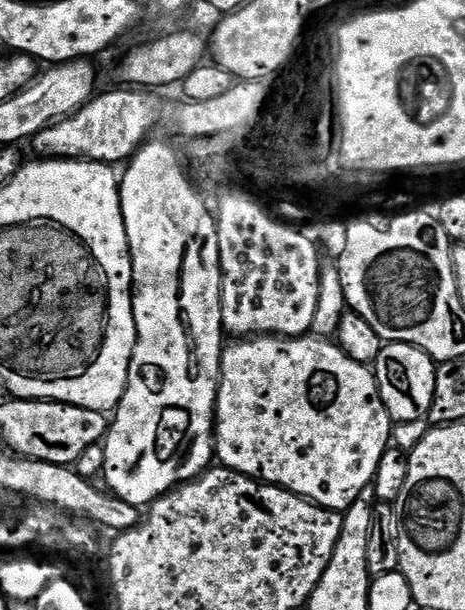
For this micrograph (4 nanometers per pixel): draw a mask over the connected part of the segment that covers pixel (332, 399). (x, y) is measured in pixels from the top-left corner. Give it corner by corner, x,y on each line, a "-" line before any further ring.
316,335
302,337
253,337
239,339
228,344
223,350
223,362
219,368
219,394
215,400
215,457
224,469
232,469
253,477
257,481
268,485
278,485
280,489
287,489
296,493
298,497
305,497
320,505
323,509
345,511
355,501
364,496
363,493
371,485
371,480
379,473
379,464
387,453
387,444
391,441
393,422
389,411
385,411
385,403
381,403
381,391
377,387
375,371
371,365
357,363
357,359
349,359
345,351
334,340
322,341

